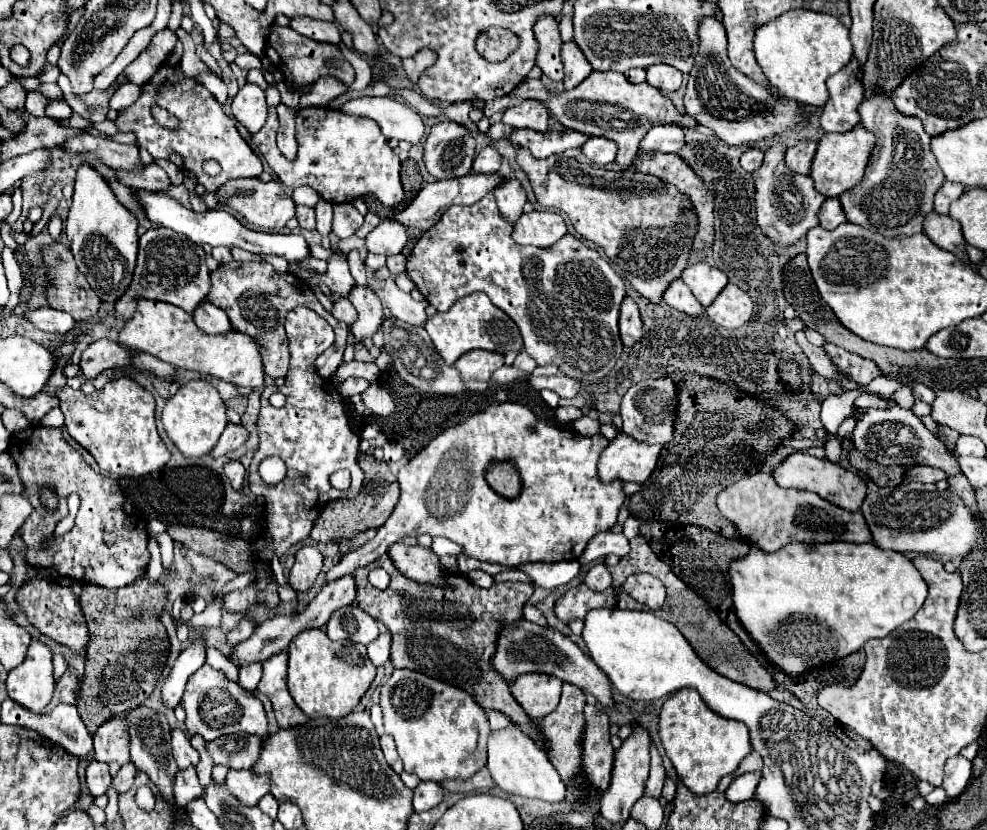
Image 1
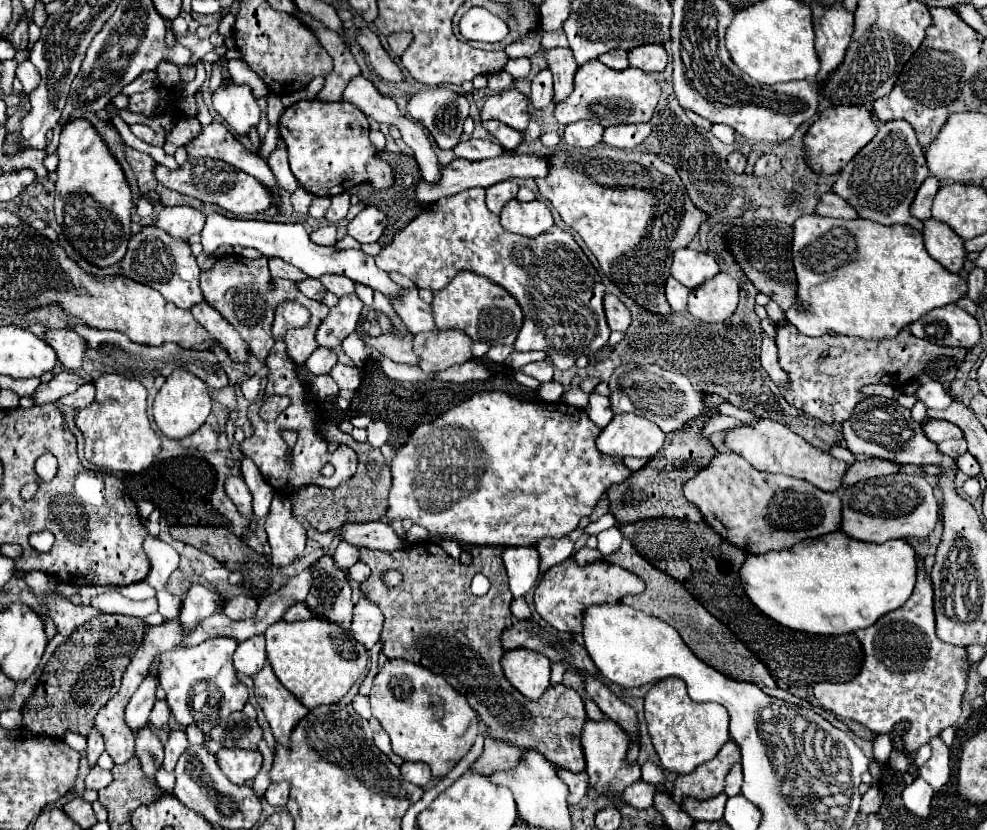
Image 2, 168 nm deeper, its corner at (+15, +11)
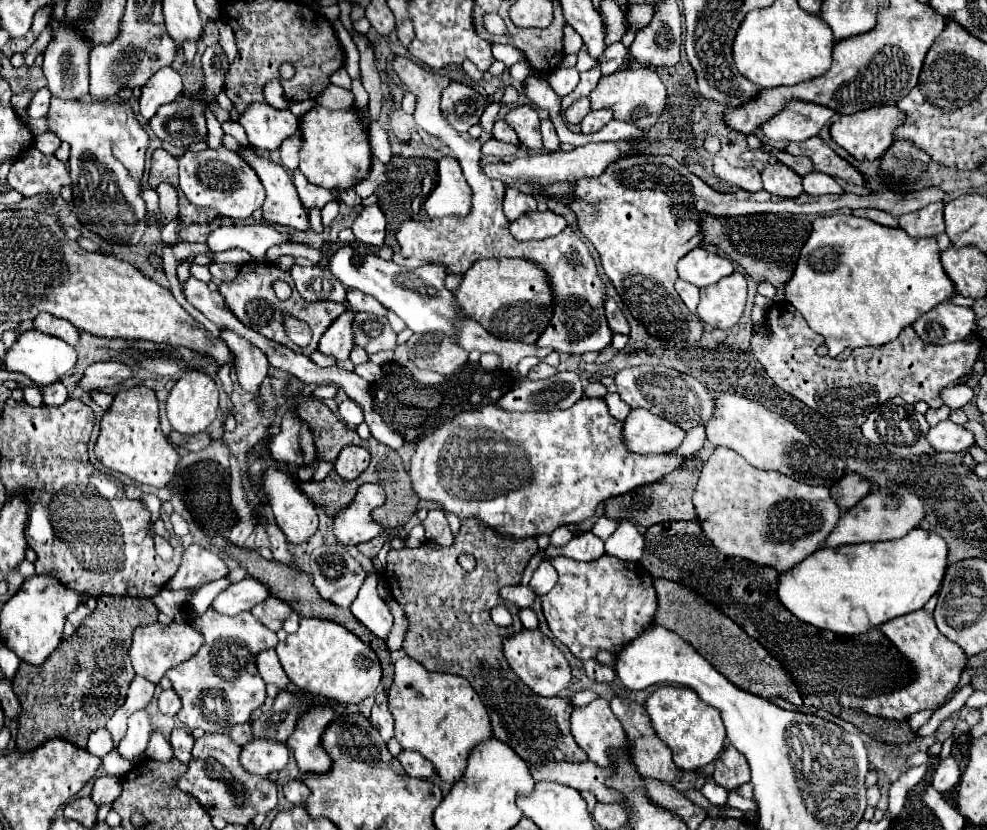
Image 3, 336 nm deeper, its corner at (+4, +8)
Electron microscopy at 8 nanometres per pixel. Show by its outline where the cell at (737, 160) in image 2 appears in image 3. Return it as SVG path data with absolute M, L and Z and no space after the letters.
M727 162L719 164L717 168L713 168L717 176L729 180L731 184L743 188L743 190L749 190L749 192L757 192L757 190L763 190L763 184L761 184L761 174L755 166L743 166L743 168L731 168Z

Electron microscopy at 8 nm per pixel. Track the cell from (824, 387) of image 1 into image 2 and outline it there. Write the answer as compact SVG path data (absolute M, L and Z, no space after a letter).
M788 319L776 325L776 345L780 367L788 375L788 387L782 389L784 399L796 409L828 425L840 425L852 415L858 401L866 399L862 395L862 389L866 385L884 383L892 387L902 387L904 383L920 377L928 361L950 357L956 363L962 363L968 353L960 347L940 347L928 339L918 339L910 333L910 329L902 329L896 337L884 339L882 343L866 343L862 339L844 335L808 337L796 331Z

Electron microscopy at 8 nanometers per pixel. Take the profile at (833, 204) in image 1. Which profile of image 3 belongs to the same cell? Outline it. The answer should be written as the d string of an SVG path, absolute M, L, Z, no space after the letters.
M865 208L865 210L859 210L859 216L867 218L867 220L873 220L873 222L877 222L881 226L897 226L897 220L891 214L883 212L883 210L869 210L869 208Z

